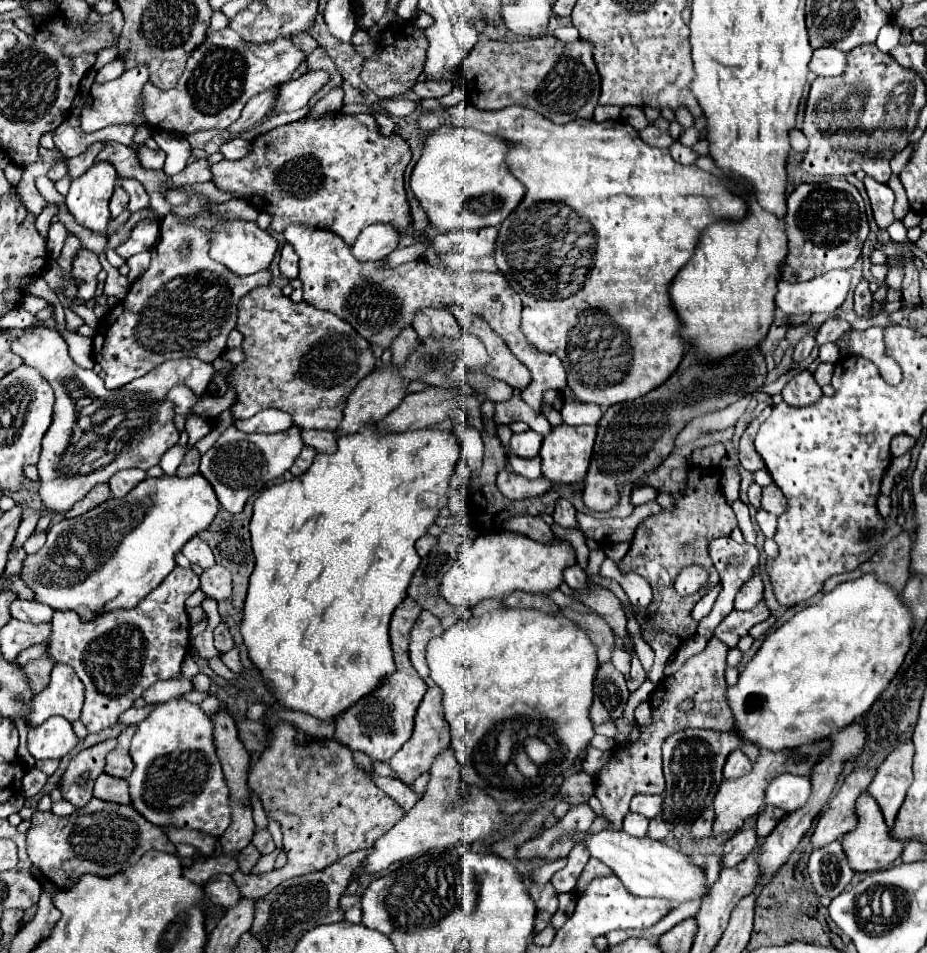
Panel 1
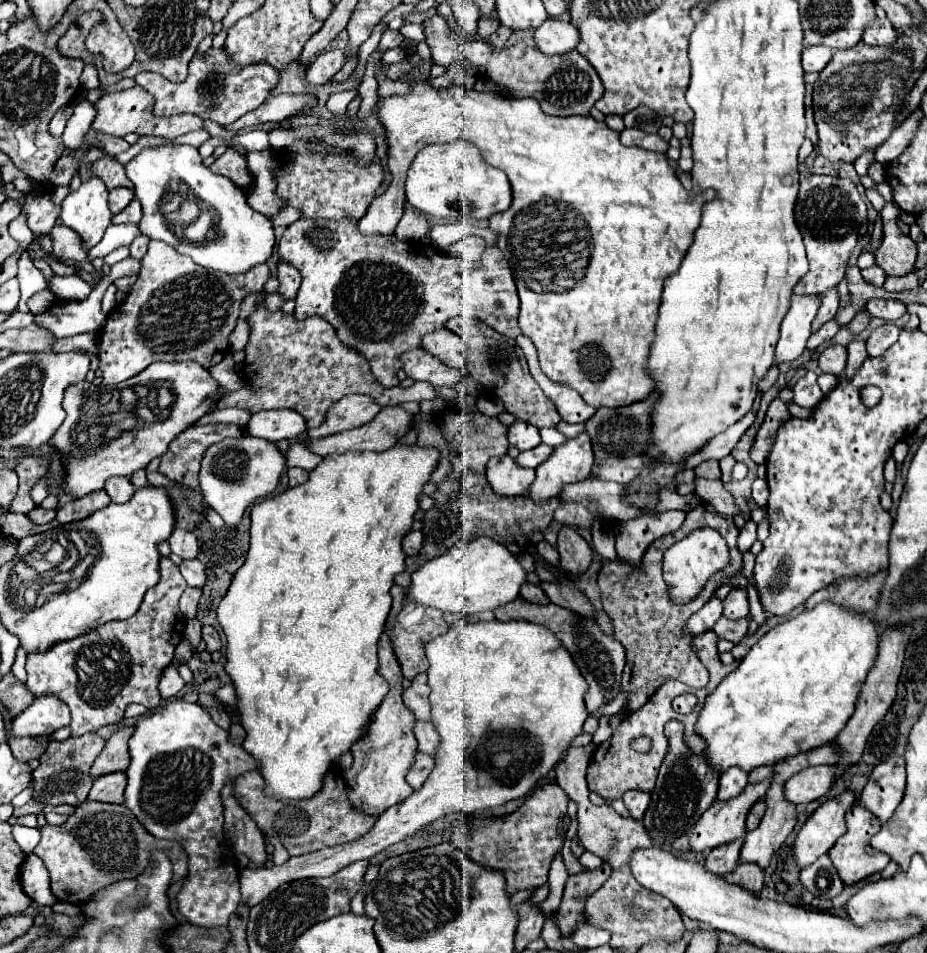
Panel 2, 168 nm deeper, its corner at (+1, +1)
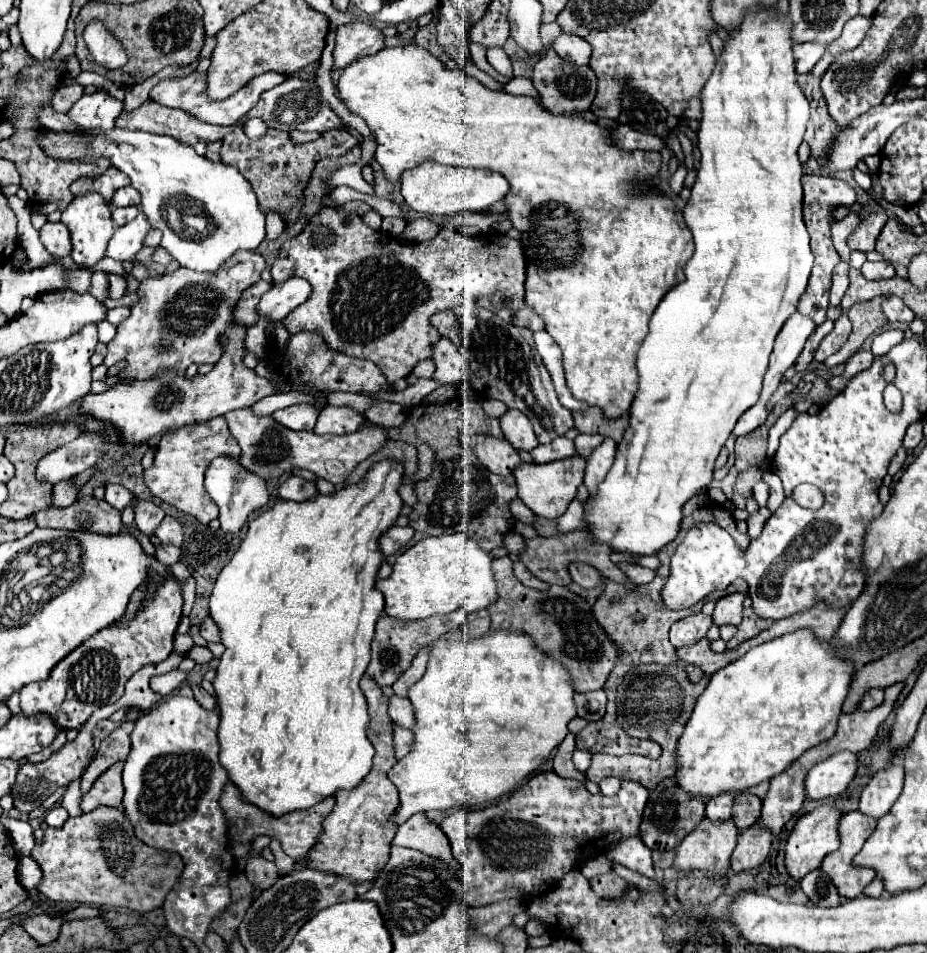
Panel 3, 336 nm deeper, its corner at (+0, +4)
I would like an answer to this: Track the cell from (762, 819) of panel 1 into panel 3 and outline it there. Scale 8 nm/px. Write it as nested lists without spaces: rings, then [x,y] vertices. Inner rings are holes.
[[[738,793],[734,797],[734,807],[732,807],[732,821],[734,825],[744,831],[744,827],[750,827],[758,821],[762,809],[762,801],[752,795],[752,793]]]

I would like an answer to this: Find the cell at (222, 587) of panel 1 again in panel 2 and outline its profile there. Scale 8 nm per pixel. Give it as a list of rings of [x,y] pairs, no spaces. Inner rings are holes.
[[[183,560],[179,570],[181,570],[181,574],[183,574],[183,578],[187,580],[189,586],[195,586],[195,588],[205,586],[207,572],[205,572],[205,566],[199,560]]]

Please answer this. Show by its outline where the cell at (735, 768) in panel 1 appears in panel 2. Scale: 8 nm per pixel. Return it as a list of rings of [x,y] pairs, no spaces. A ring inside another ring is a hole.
[[[737,766],[727,768],[725,772],[721,772],[721,780],[719,780],[719,800],[729,800],[735,798],[737,794],[741,794],[741,790],[745,788],[749,780],[749,774]]]

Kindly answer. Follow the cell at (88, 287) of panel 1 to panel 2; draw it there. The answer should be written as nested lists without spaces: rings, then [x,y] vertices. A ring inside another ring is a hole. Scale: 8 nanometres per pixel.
[[[55,226],[51,230],[51,238],[53,238],[53,250],[57,258],[81,264],[87,260],[89,250],[83,248],[83,240],[79,238],[79,234],[67,226]]]

